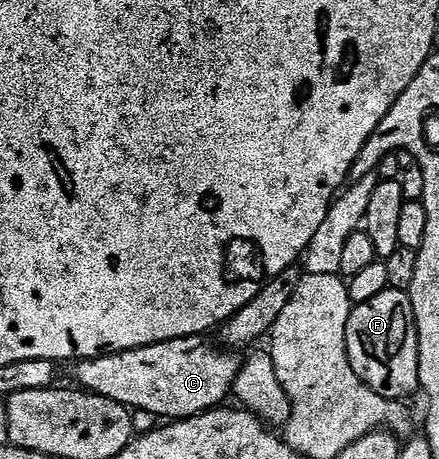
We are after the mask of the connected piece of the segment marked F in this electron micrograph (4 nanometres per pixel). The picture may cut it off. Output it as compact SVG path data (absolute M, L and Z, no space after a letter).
M387 289L381 291L376 297L372 297L372 301L357 304L348 317L346 344L348 345L348 361L352 361L352 369L356 369L360 381L364 381L376 393L380 393L380 397L406 401L409 400L408 397L413 391L419 390L418 330L409 291Z

